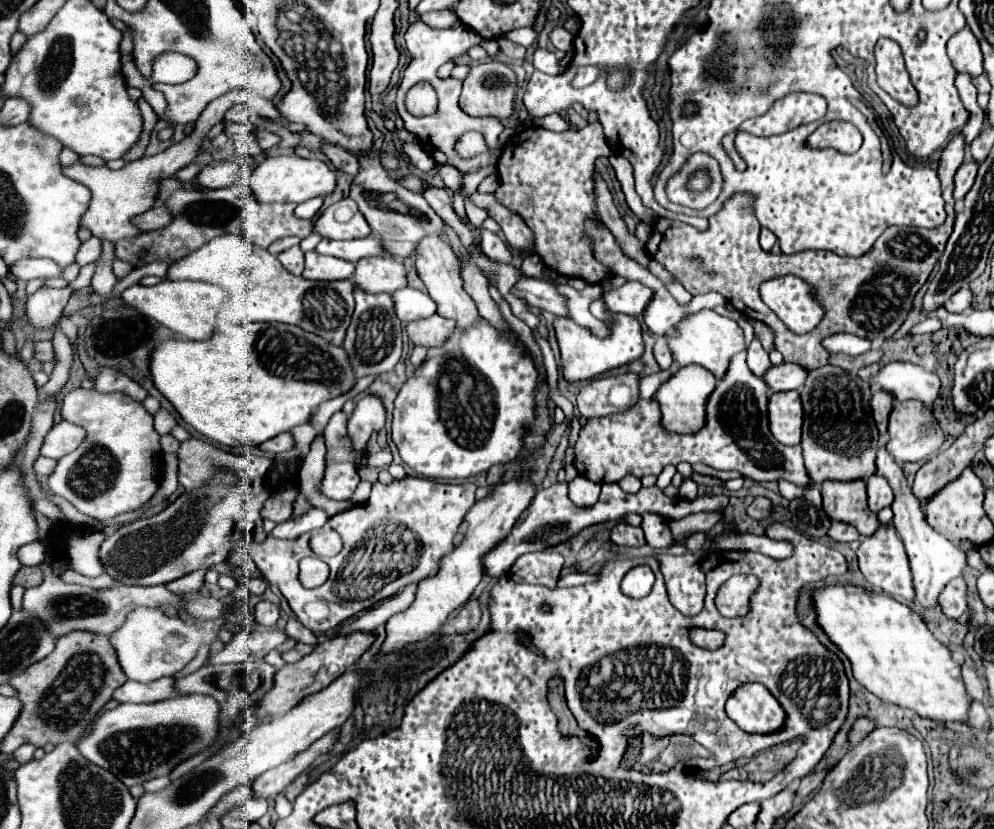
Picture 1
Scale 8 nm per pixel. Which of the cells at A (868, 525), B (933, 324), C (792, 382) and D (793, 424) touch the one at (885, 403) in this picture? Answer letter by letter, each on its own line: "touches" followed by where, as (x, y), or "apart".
A: apart
B: apart
C: apart
D: apart

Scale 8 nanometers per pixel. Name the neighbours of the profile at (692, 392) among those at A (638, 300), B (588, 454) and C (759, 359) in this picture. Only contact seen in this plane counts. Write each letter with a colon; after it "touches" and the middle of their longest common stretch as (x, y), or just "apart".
A: apart
B: touches (684, 433)
C: apart

